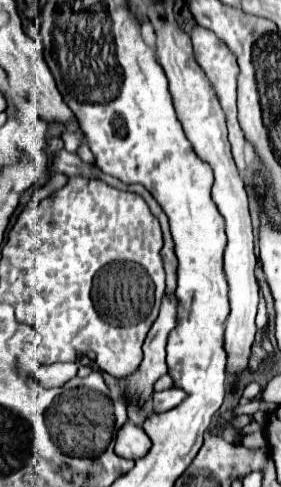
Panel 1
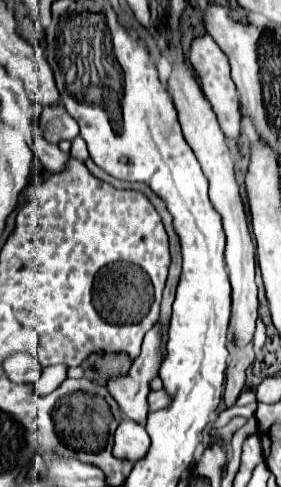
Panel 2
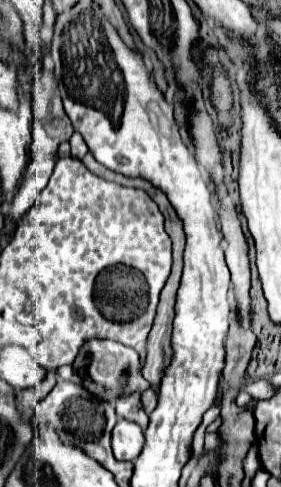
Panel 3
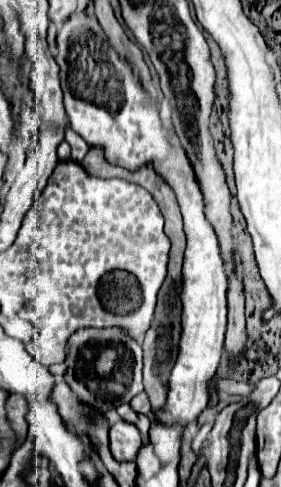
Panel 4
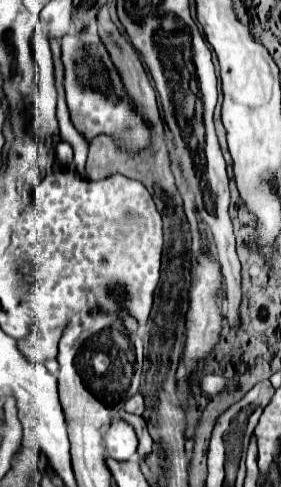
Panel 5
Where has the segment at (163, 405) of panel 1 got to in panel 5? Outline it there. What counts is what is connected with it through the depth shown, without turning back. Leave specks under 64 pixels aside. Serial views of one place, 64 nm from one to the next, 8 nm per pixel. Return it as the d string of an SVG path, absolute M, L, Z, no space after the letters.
M134 394L132 398L128 398L122 410L124 412L130 412L130 414L142 414L144 412L144 400L142 400L142 396L140 394Z

